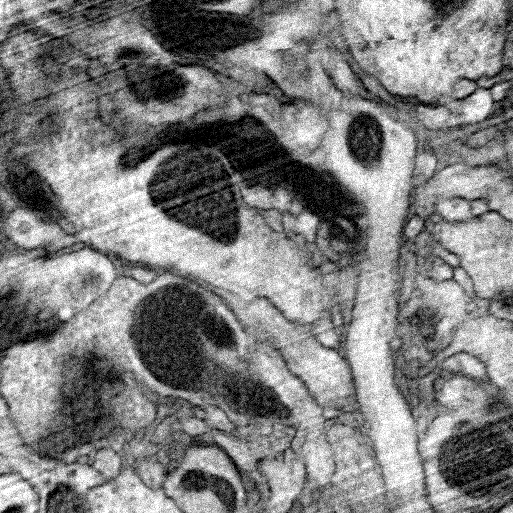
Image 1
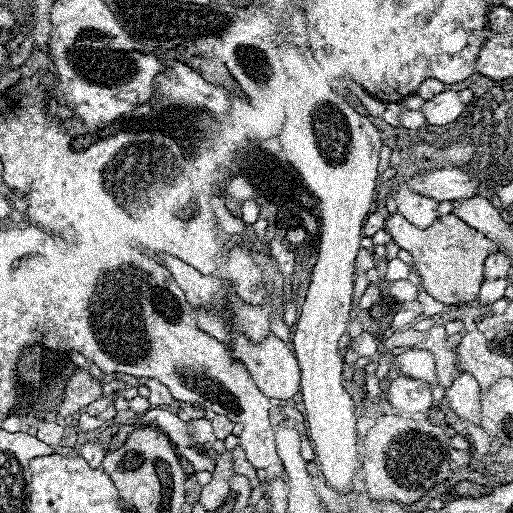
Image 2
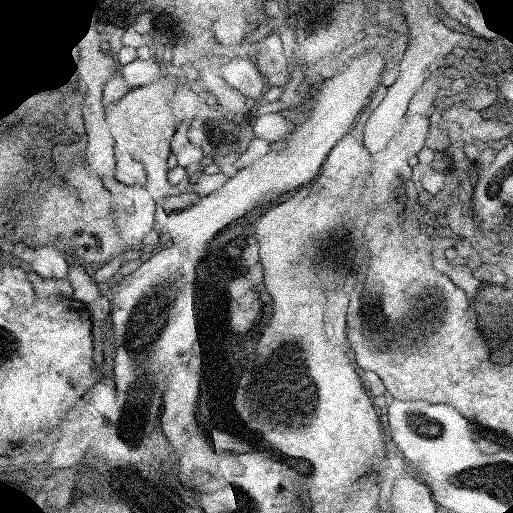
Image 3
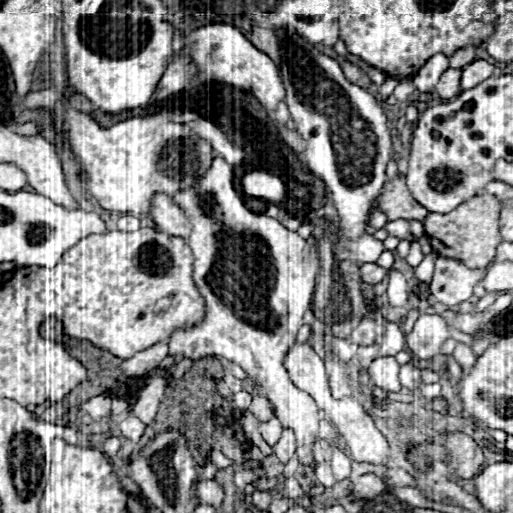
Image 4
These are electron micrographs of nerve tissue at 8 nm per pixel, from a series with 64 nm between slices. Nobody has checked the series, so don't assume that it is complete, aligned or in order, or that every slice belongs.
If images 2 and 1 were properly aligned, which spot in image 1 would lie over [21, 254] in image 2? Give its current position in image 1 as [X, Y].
[76, 274]

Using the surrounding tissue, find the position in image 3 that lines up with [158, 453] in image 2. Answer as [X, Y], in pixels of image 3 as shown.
[485, 201]

